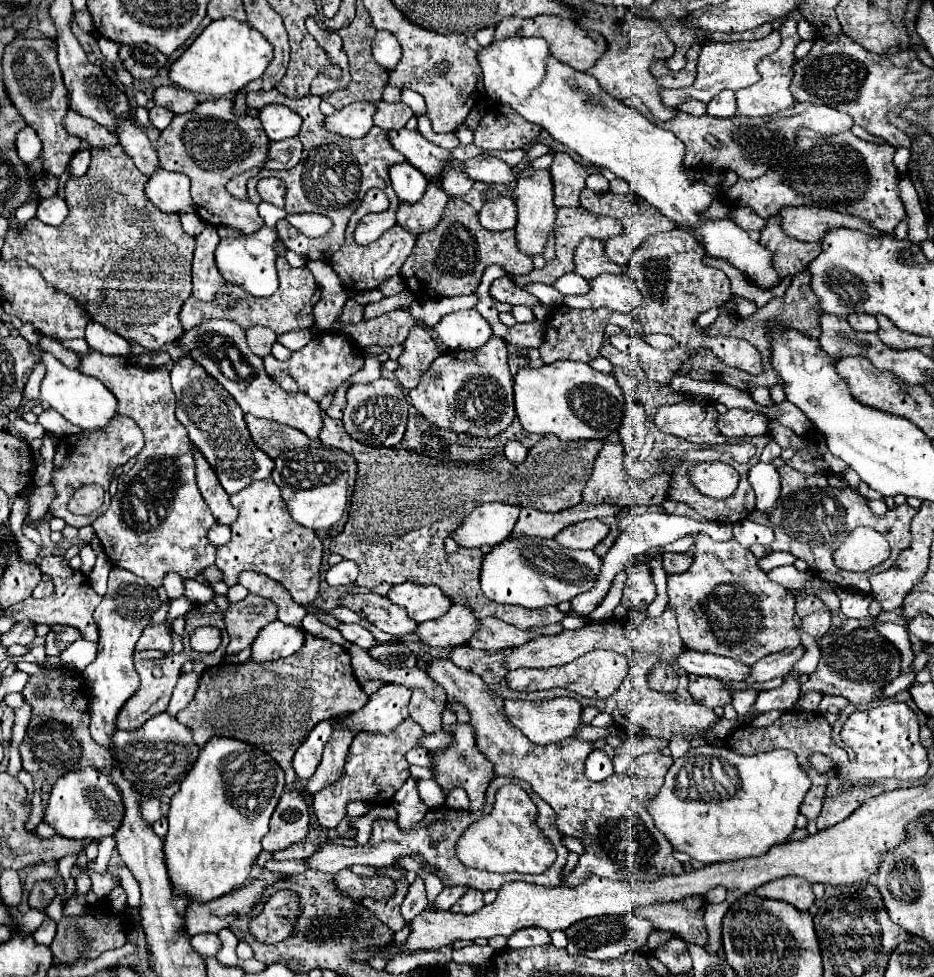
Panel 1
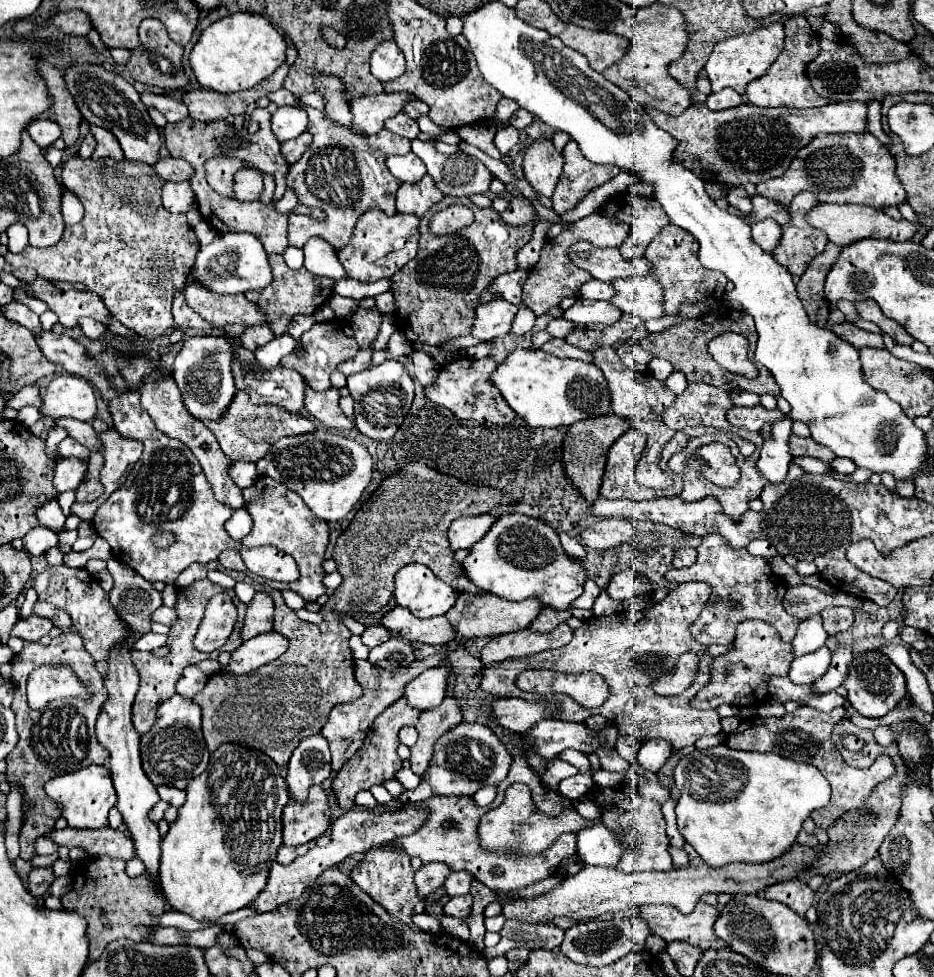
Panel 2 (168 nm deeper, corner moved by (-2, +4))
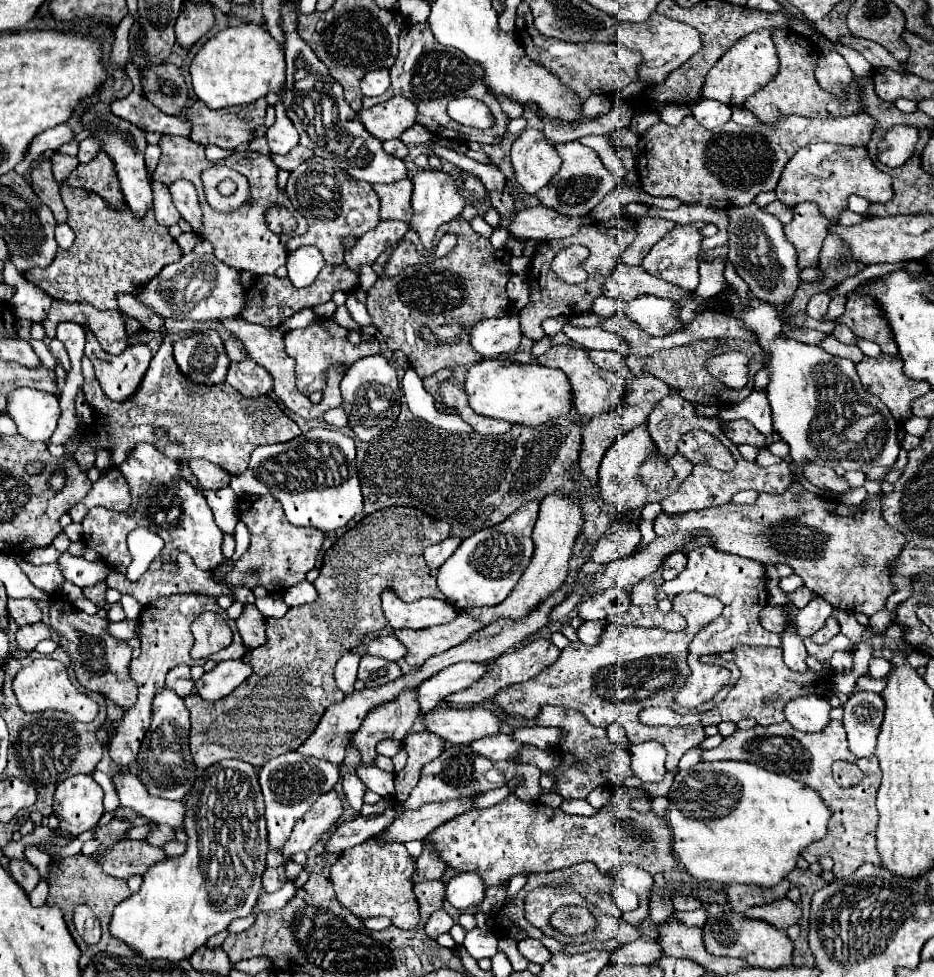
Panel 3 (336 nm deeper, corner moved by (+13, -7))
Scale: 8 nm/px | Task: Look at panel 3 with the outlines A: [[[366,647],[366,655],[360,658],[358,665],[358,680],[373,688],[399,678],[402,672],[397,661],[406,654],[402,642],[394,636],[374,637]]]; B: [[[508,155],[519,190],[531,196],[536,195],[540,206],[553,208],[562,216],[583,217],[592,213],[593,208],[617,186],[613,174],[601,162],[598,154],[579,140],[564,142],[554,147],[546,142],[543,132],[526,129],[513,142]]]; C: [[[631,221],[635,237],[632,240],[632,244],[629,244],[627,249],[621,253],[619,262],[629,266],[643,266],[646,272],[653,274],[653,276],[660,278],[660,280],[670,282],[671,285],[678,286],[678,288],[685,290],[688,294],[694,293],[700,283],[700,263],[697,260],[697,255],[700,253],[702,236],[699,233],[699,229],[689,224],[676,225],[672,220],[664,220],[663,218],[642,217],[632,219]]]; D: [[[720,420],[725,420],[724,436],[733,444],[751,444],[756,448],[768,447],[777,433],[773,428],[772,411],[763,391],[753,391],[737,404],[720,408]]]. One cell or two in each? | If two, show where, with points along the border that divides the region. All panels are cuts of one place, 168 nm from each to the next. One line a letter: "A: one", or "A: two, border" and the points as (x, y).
A: two, border (366, 655), (378, 655), (396, 662)
B: two, border (555, 147), (561, 161), (559, 169), (535, 194)
C: two, border (676, 225), (646, 253), (640, 265)
D: two, border (725, 421), (730, 417), (747, 419), (764, 436), (772, 437)

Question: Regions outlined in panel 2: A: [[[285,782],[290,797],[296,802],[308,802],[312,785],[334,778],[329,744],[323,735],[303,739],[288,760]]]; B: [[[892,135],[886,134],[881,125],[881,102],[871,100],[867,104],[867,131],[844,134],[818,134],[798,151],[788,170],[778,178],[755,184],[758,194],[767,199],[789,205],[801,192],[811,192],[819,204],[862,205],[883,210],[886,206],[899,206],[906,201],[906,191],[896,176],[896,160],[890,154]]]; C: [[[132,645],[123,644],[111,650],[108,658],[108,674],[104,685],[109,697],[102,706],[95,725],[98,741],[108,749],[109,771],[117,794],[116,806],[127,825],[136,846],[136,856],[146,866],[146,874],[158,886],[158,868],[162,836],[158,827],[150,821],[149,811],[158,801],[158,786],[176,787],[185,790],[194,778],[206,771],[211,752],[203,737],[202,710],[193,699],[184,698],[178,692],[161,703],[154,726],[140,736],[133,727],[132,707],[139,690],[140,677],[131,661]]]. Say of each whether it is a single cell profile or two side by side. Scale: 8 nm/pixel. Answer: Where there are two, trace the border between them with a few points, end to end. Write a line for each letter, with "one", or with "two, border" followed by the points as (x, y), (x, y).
A: one
B: two, border (867, 131), (878, 141), (888, 148)
C: two, border (141, 736), (139, 741), (141, 767), (144, 774), (156, 788)

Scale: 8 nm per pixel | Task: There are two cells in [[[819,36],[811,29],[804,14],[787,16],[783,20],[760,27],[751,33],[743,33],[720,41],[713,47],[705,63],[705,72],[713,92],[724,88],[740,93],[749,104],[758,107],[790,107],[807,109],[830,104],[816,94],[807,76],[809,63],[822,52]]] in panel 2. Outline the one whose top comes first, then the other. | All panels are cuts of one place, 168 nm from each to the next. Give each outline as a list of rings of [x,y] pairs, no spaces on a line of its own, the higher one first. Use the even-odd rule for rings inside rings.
[[[804,14],[787,16],[783,18],[783,24],[785,42],[780,56],[776,58],[776,62],[770,66],[764,76],[749,83],[744,98],[749,104],[764,108],[784,106],[807,109],[830,104],[830,99],[825,99],[825,97],[816,94],[807,76],[809,63],[816,60],[823,50],[819,45],[819,36],[811,29],[810,22],[807,21]]]
[[[783,20],[771,23],[767,27],[760,27],[751,33],[743,33],[720,41],[713,47],[712,54],[705,63],[705,72],[710,80],[711,90],[717,92],[724,88],[732,88],[745,96],[749,83],[764,76],[770,66],[776,62],[776,58],[784,48],[784,42]]]

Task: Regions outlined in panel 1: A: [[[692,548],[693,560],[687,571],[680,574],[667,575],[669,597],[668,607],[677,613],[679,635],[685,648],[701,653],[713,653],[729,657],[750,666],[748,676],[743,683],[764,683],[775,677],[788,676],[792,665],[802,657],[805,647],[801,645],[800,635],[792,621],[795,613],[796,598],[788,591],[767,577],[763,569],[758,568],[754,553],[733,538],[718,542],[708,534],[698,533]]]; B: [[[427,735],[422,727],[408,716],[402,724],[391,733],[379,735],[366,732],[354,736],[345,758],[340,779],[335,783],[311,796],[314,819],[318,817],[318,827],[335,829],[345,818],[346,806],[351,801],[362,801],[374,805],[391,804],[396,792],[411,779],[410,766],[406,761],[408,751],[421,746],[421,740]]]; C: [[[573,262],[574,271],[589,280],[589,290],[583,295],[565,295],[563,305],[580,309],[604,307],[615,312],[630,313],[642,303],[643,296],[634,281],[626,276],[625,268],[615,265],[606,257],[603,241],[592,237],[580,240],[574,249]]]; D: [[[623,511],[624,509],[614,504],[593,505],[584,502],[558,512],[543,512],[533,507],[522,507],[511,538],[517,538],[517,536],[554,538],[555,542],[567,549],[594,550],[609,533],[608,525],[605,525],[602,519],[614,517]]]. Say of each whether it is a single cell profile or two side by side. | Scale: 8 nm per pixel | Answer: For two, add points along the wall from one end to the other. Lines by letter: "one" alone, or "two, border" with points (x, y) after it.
A: two, border (800, 645), (779, 652), (768, 653), (750, 666)
B: one
C: two, border (624, 273), (605, 272), (597, 274), (589, 280)
D: two, border (601, 520), (588, 518), (574, 522), (560, 530), (553, 537)

